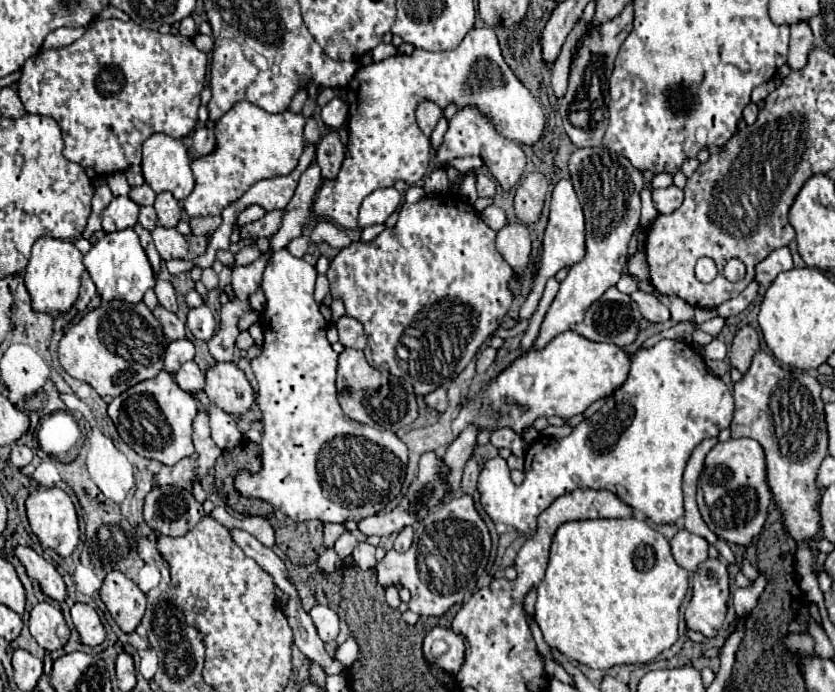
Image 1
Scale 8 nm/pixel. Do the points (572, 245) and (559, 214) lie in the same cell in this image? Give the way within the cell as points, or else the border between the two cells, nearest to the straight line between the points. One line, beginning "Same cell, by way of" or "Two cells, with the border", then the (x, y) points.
Same cell, by way of (571, 230)

